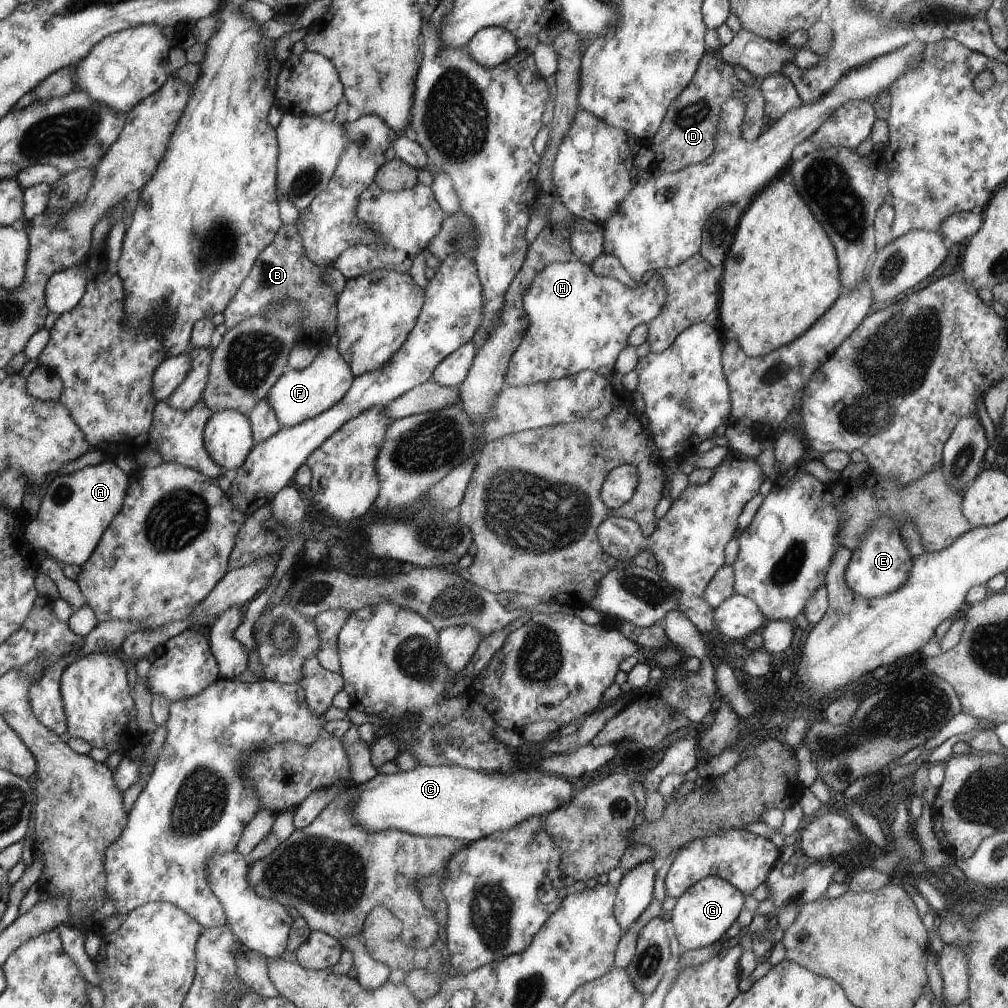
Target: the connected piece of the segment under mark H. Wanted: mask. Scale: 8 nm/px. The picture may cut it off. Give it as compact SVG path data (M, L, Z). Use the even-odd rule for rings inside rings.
M580 260L547 265L538 277L530 282L524 294L524 308L529 316L529 329L525 331L521 346L514 350L510 358L506 383L510 386L532 385L554 379L572 377L582 371L592 370L608 376L615 371L618 354L628 345L630 332L640 324L654 321L662 313L668 301L668 288L665 280L657 274L648 281L641 281L638 288L628 288L612 277L602 277L592 272L591 266Z

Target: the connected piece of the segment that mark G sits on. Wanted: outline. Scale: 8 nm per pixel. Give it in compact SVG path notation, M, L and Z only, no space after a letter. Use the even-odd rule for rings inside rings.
M718 876L702 878L702 881L690 886L677 900L676 906L667 917L671 921L682 952L702 949L720 940L744 908L744 895L732 883Z

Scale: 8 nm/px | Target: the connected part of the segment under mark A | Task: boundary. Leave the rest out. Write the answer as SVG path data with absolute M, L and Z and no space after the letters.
M113 460L86 466L73 474L50 480L41 498L36 518L26 526L26 541L34 550L44 550L62 565L82 567L89 561L102 534L122 510L128 490L128 475Z

